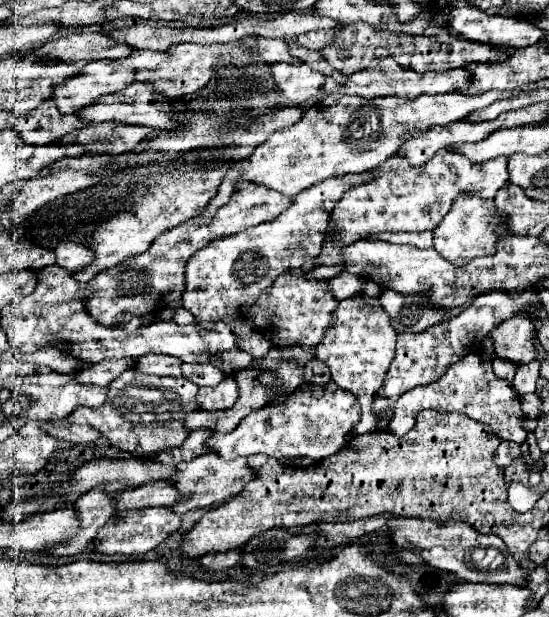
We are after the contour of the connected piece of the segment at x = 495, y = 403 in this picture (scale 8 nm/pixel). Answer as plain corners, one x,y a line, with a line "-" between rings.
478,353
466,355
458,363
450,365
446,375
440,381
436,381
428,387
416,387
416,389
400,395
400,399
396,403
394,419
390,421
388,431
399,437
404,436
414,427
418,413
424,409
436,409
442,413
448,413
448,411
466,413
468,417
490,425
494,435
500,441
512,441
512,443
522,445
526,441
526,435
528,435
526,429
522,427
524,413
520,409
520,395
516,391
512,391
508,381
498,379
494,375
492,363
482,361

